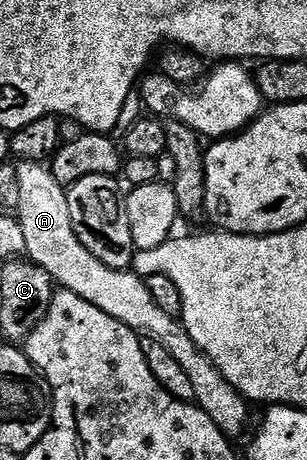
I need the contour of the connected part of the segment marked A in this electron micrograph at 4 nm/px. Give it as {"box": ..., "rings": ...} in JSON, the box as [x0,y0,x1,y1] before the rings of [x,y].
{"box":[18,163,250,437],"rings":[[[20,163],[18,166],[18,190],[20,205],[18,218],[22,225],[22,233],[26,236],[26,255],[36,263],[52,279],[57,288],[78,293],[82,301],[90,301],[90,305],[98,305],[102,313],[114,317],[114,321],[122,321],[131,331],[141,337],[162,341],[166,349],[174,356],[174,361],[182,365],[188,379],[194,384],[195,404],[208,414],[210,421],[222,429],[229,437],[240,435],[244,431],[244,422],[248,419],[250,404],[228,384],[226,377],[218,373],[218,369],[194,345],[190,333],[186,333],[180,319],[170,317],[154,301],[147,282],[135,271],[129,269],[119,271],[110,269],[110,265],[102,265],[82,241],[78,241],[78,233],[74,233],[74,225],[70,221],[70,205],[66,187],[59,183],[51,170],[42,163]]]}

